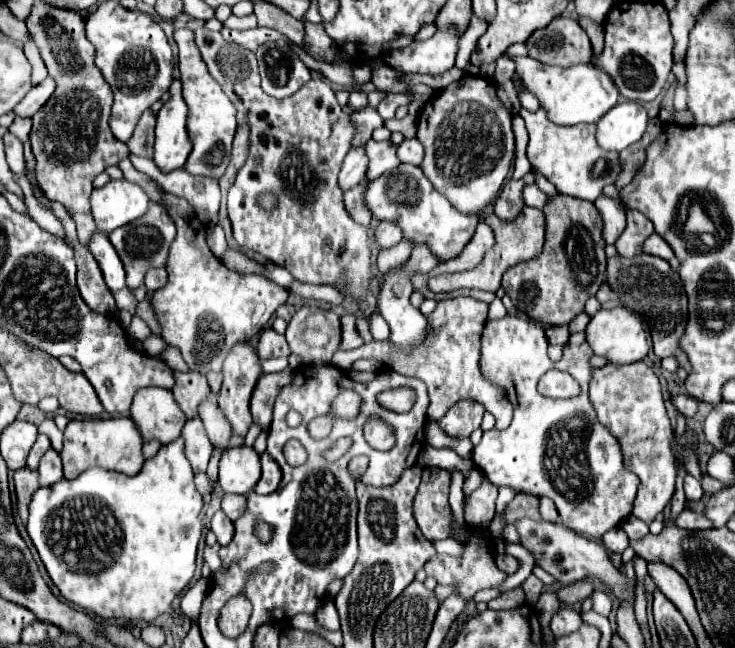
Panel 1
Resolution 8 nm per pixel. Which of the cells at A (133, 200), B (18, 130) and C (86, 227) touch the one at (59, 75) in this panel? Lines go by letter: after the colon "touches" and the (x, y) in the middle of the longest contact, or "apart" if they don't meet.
A: touches (90, 200)
B: touches (31, 129)
C: touches (78, 212)

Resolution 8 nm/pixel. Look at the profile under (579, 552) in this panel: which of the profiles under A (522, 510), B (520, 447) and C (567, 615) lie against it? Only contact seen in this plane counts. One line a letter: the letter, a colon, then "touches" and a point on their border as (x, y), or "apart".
A: touches (528, 517)
B: touches (576, 531)
C: apart

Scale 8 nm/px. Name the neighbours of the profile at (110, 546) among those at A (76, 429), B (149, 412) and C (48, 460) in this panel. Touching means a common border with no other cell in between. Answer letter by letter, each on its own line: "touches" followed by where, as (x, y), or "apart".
A: touches (106, 469)
B: touches (171, 442)
C: touches (52, 483)

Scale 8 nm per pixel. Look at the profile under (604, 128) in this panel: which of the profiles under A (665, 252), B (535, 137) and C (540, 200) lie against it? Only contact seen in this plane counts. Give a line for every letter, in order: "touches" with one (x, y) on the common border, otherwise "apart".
A: apart
B: touches (599, 145)
C: apart

